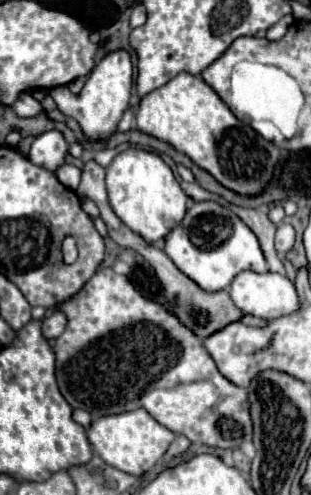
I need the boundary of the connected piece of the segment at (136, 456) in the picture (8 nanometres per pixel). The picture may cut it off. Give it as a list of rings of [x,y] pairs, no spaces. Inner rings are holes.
[[[144,409],[94,419],[88,429],[88,441],[92,449],[96,449],[96,453],[102,457],[102,461],[106,461],[108,465],[114,465],[116,469],[122,469],[124,473],[138,475],[138,477],[156,465],[156,461],[166,453],[174,437],[176,435],[170,429],[160,425]]]

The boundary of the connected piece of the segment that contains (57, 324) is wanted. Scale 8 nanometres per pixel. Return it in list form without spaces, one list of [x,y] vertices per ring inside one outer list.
[[[58,311],[42,321],[42,337],[46,341],[58,339],[64,333],[64,329],[66,329],[66,317],[62,317],[62,313]]]

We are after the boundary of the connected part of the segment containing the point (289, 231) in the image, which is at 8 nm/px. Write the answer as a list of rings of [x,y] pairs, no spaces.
[[[280,223],[278,225],[278,233],[276,233],[276,251],[278,253],[288,253],[294,245],[294,229],[292,225]]]

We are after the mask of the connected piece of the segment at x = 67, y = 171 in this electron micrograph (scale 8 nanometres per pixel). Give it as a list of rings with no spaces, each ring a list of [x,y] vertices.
[[[62,165],[62,167],[56,171],[56,177],[58,177],[68,189],[76,189],[78,183],[80,183],[80,169],[74,167],[74,165]]]

